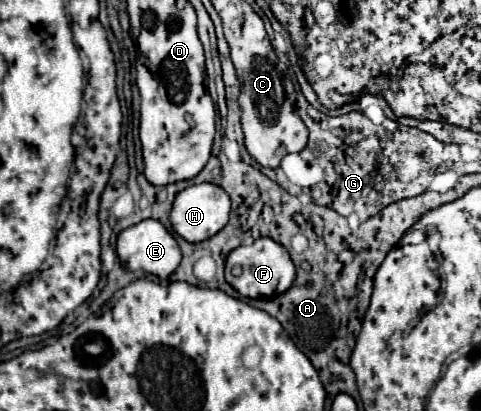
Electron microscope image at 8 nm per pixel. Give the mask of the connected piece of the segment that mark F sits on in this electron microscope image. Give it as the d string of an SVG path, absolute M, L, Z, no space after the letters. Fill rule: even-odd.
M258 238L252 244L238 246L230 256L226 258L226 282L238 290L240 296L246 298L274 298L282 292L286 292L294 282L294 264L290 260L288 250L274 242L272 238ZM240 266L242 274L232 276L232 268Z

